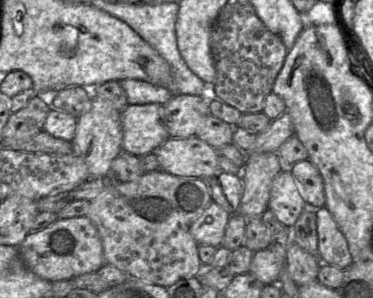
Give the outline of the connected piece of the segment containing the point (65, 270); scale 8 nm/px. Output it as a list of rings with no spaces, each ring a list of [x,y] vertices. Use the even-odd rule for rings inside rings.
[[[86,216],[58,219],[43,230],[30,232],[17,248],[25,266],[50,282],[97,272],[106,264],[97,228]]]

